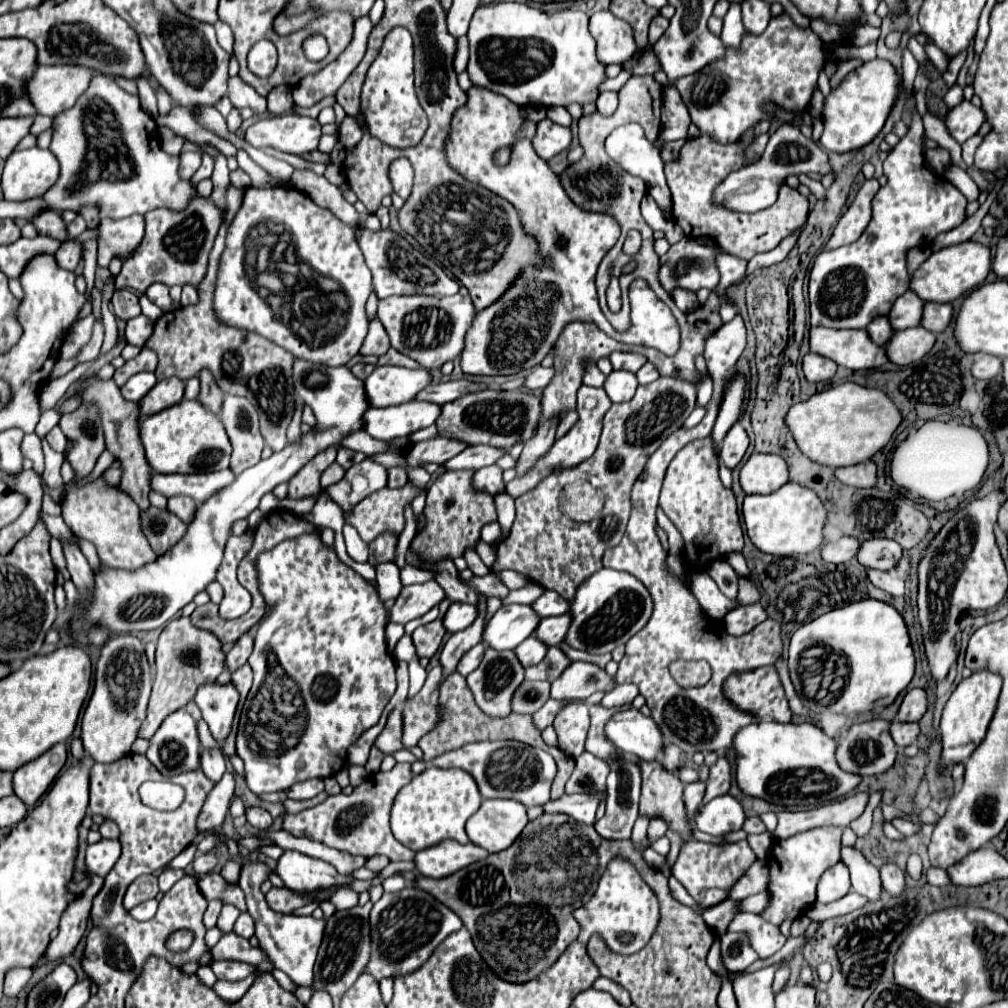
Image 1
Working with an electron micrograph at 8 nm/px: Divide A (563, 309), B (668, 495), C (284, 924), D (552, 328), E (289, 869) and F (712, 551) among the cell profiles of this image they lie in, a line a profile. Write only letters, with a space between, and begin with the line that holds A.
A D
B F
C
E

